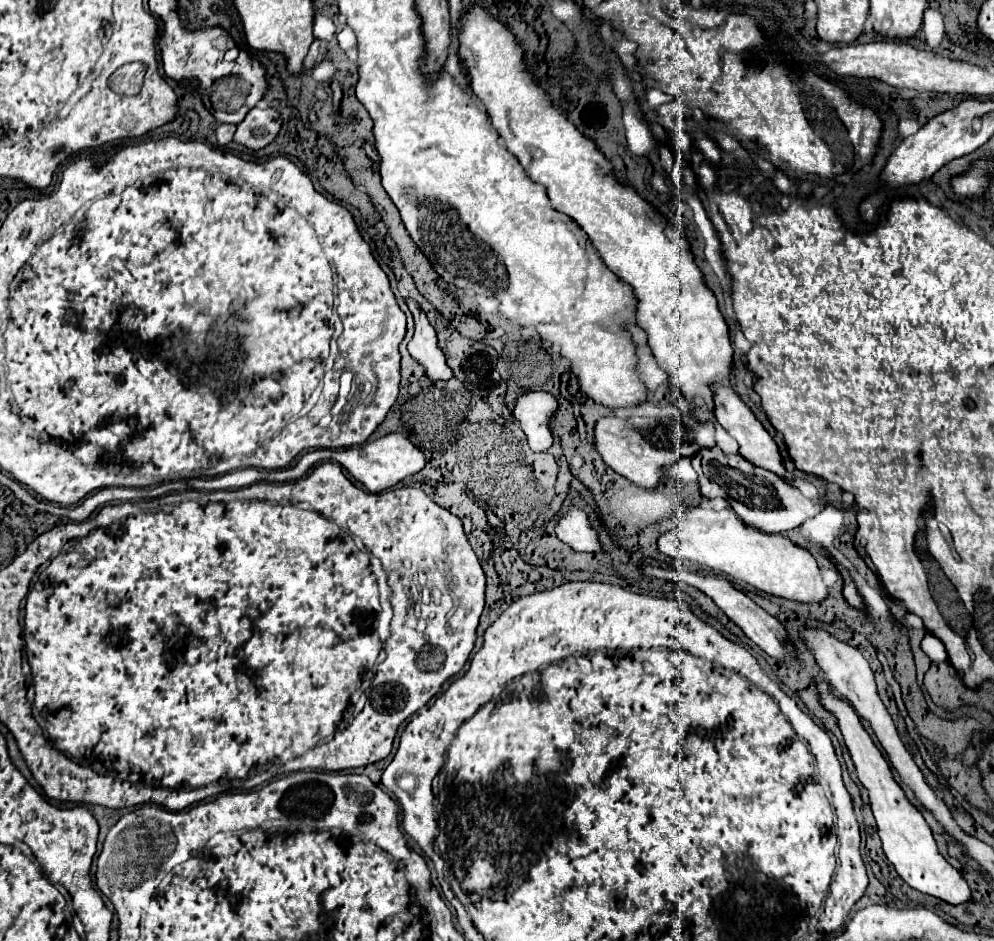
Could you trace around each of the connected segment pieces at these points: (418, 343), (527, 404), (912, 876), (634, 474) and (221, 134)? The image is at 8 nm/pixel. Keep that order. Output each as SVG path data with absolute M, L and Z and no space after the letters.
M407 298L407 306L409 306L411 314L415 316L415 336L407 346L409 354L423 366L425 374L431 380L449 380L449 378L453 378L453 372L445 364L445 356L437 346L435 330L429 324L425 312L419 308L419 304L415 304L409 298Z
M525 392L515 400L513 416L521 422L533 452L545 452L551 446L553 436L549 432L549 422L557 410L559 404L549 392Z
M817 680L819 684L819 694L821 694L821 702L823 706L833 712L839 720L839 728L843 732L843 740L851 752L851 758L855 762L857 768L857 776L859 782L869 790L869 800L871 800L871 808L873 808L873 816L879 828L879 836L883 842L883 852L887 856L887 860L895 866L897 874L915 890L941 898L949 904L961 904L971 900L971 890L967 886L967 882L963 880L963 876L959 874L959 870L955 870L937 850L937 844L933 840L931 828L927 826L925 818L921 816L921 812L907 800L903 788L895 782L893 774L891 774L891 766L887 764L887 760L883 758L881 750L873 744L871 736L865 732L865 728L861 726L859 716L855 714L855 710L843 702L841 698L835 698L829 690L829 684L825 680Z
M603 416L595 422L595 434L593 434L593 442L595 442L595 450L599 452L599 456L603 458L603 462L613 468L617 474L629 478L631 482L635 482L637 486L643 488L655 488L663 476L663 468L677 462L679 456L693 456L697 450L701 448L711 448L715 446L715 424L707 422L707 424L699 424L697 420L689 418L687 422L683 420L667 420L665 418L617 418L617 416Z
M219 124L217 130L215 130L215 136L217 136L217 144L219 146L225 146L233 140L233 134L235 134L235 124Z

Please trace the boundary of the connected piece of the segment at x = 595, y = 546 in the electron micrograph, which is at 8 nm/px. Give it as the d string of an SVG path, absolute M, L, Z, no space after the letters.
M571 508L559 520L557 536L577 552L597 552L601 548L595 530L589 526L587 514L581 508Z

